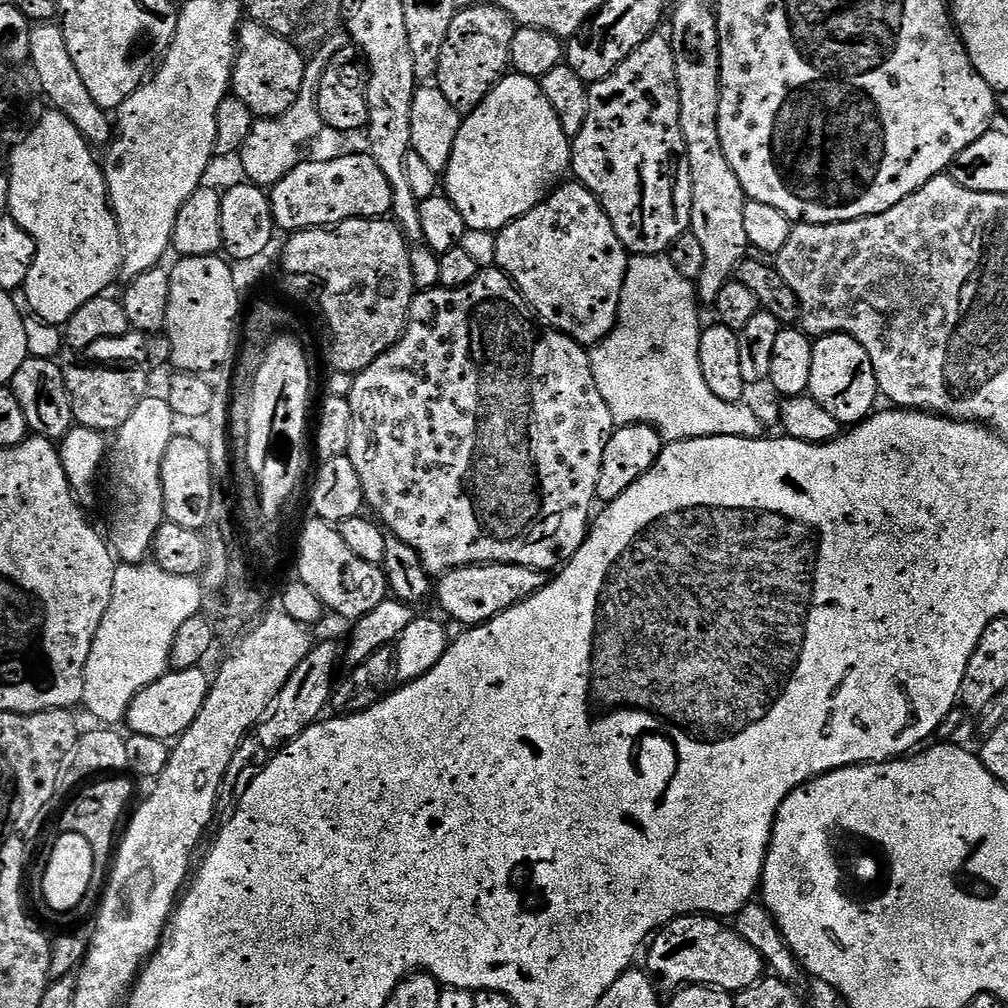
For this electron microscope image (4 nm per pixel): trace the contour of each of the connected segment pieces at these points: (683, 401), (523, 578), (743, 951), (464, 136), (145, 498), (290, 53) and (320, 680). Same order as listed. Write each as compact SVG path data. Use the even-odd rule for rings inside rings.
M633 255L628 261L626 278L622 286L622 298L620 299L620 315L616 317L616 326L612 329L605 340L600 341L591 349L592 369L594 370L594 382L598 382L598 390L602 390L602 398L606 398L606 406L610 406L610 414L617 425L626 424L648 424L656 429L665 441L675 442L677 440L697 440L703 436L745 436L747 440L755 440L765 435L764 428L760 425L760 420L756 417L756 412L752 408L747 408L747 403L731 404L722 402L710 386L706 386L706 378L702 378L702 366L700 365L700 333L702 323L700 316L696 313L696 304L698 305L698 292L694 287L693 281L678 271L672 264L667 255L658 256L637 256Z
M468 564L465 568L443 573L435 581L434 596L440 599L446 615L464 624L460 626L479 626L502 615L515 604L529 600L534 593L542 591L545 583L545 573L538 568L517 564Z
M708 914L678 916L651 937L647 945L647 971L658 981L659 987L679 990L689 986L715 988L729 994L739 994L759 980L765 979L766 965L762 954L737 934L735 927L728 928L723 919Z
M508 74L493 86L492 93L475 110L461 119L448 168L442 173L442 188L450 202L458 206L462 218L466 218L466 226L473 233L495 234L541 204L544 197L561 183L560 175L569 171L571 159L570 137L562 130L539 83L528 76Z
M149 394L138 404L127 422L117 431L108 455L108 471L112 480L112 508L114 514L110 520L108 538L115 555L128 564L143 563L151 553L153 539L158 529L165 523L165 496L161 488L161 464L166 447L176 434L176 417L170 410L165 397Z
M241 23L236 62L232 66L231 95L250 106L253 117L281 116L300 97L304 81L305 53L300 53L286 36L266 30L261 24Z
M330 640L322 646L317 645L308 656L295 668L294 674L288 679L286 686L277 696L271 714L256 730L258 740L262 747L279 749L293 739L294 731L301 732L306 729L309 723L317 721L327 709L334 691L332 676L338 662L338 648ZM290 726L295 730L292 732Z

